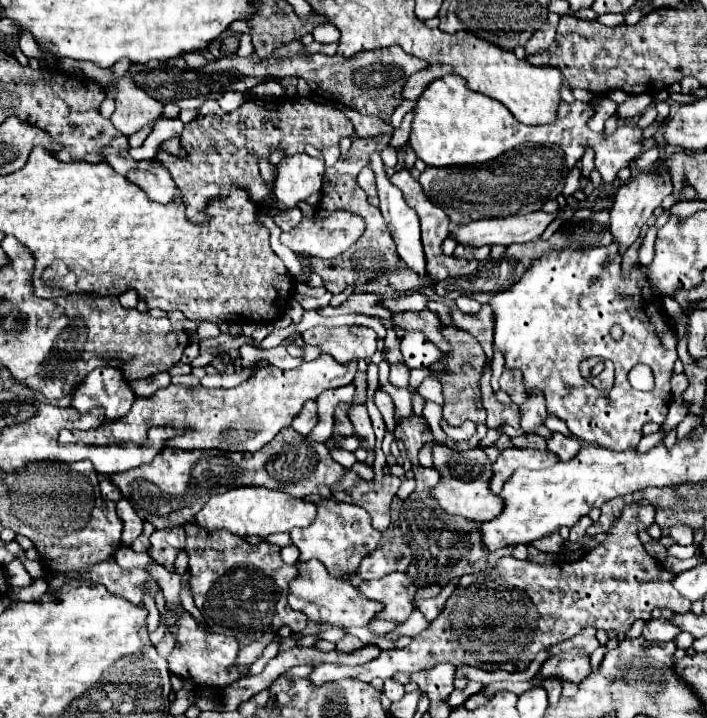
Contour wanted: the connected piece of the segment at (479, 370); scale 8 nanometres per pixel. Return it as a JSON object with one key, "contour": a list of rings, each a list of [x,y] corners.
{"contour":[[[447,327],[445,331],[445,337],[449,337],[451,345],[453,345],[453,351],[447,355],[447,361],[443,363],[435,363],[431,365],[431,369],[449,369],[451,373],[441,377],[441,383],[443,383],[443,397],[445,397],[445,405],[443,405],[443,415],[445,419],[451,423],[451,425],[461,425],[463,421],[473,421],[475,425],[481,425],[485,423],[485,409],[481,405],[481,391],[479,391],[479,379],[483,375],[483,369],[485,369],[485,353],[479,345],[479,341],[461,331],[461,329],[453,329],[453,327]]]}

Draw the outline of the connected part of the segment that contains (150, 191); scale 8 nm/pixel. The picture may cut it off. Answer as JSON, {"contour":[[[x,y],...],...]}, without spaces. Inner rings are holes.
{"contour":[[[151,165],[149,169],[131,169],[127,179],[147,191],[147,195],[157,203],[169,203],[175,195],[175,183],[165,169],[165,165]]]}

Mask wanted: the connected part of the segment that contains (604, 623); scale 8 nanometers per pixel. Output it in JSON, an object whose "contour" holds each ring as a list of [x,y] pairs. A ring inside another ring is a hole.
{"contour":[[[635,501],[623,507],[607,539],[579,561],[537,565],[515,557],[501,557],[489,575],[463,575],[439,617],[407,647],[381,651],[377,659],[357,667],[323,663],[313,669],[309,679],[315,685],[347,677],[369,683],[373,677],[391,679],[397,671],[425,671],[441,661],[473,665],[485,671],[521,671],[543,647],[571,639],[585,627],[617,631],[621,635],[635,621],[649,621],[651,611],[657,607],[687,613],[691,601],[673,589],[671,577],[675,577],[675,573],[647,555],[639,541],[637,533],[647,531],[653,523],[655,507],[649,501]]]}

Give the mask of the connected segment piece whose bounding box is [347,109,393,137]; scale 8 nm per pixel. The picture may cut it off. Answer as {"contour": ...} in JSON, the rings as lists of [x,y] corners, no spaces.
{"contour":[[[347,109],[347,117],[355,125],[357,137],[375,137],[375,135],[381,135],[381,133],[393,133],[393,127],[383,123],[379,117],[361,115],[361,113],[349,111],[349,109]]]}

